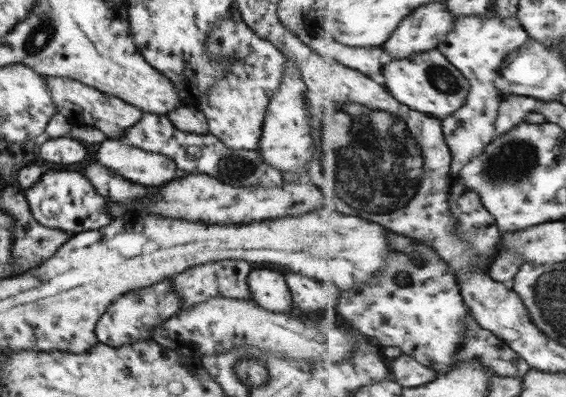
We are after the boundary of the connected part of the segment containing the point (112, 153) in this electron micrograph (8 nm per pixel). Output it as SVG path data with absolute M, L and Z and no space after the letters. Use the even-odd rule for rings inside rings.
M102 141L98 145L98 151L96 151L96 161L100 165L104 165L106 169L110 169L110 171L118 173L120 177L124 177L132 183L138 183L138 185L166 183L166 181L175 177L174 171L177 168L175 163L165 155L152 155L152 153L146 153L146 151L140 151L140 149L134 149L134 147L126 147L120 141Z

